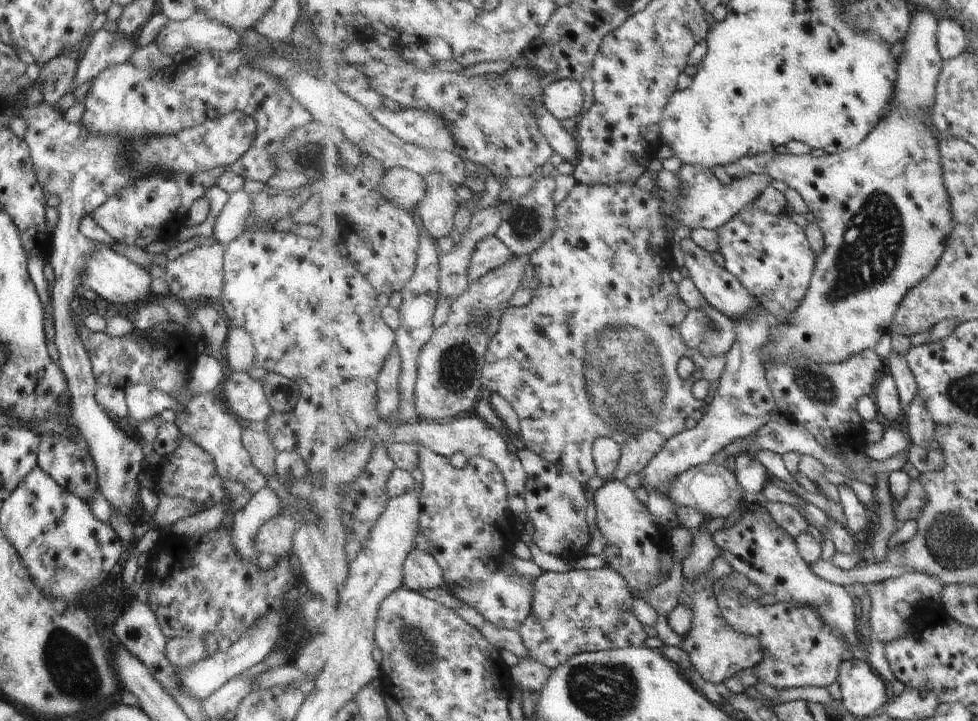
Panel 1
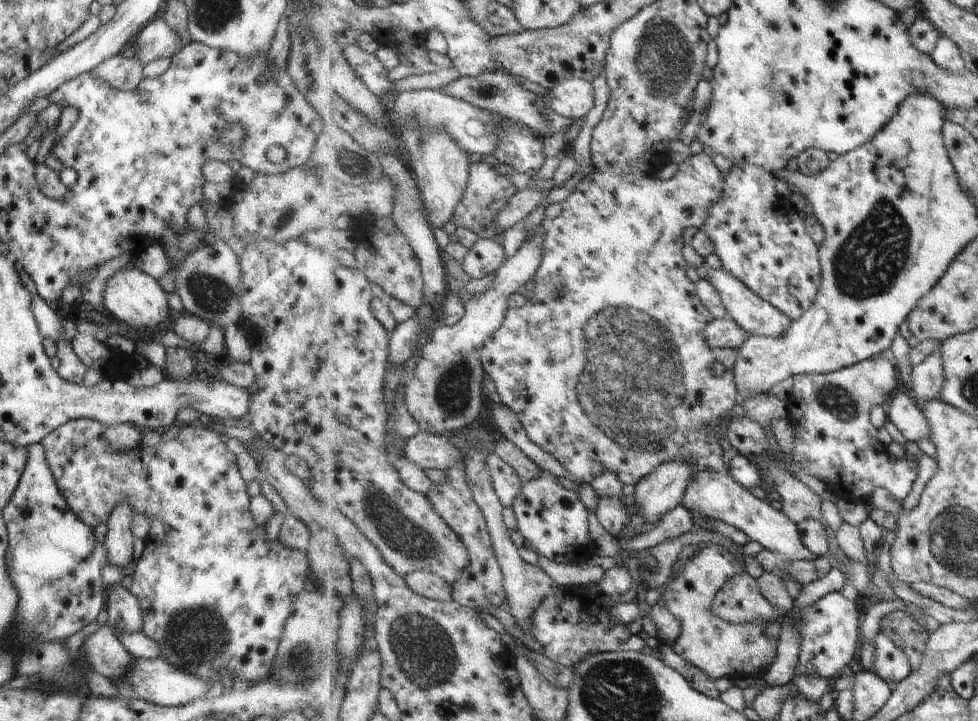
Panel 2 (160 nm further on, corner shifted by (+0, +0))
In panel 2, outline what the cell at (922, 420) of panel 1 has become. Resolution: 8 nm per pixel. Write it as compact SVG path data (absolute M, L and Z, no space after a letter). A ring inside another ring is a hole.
M943 342L936 346L936 349L921 363L913 368L910 394L915 402L922 408L922 404L929 399L939 397L944 385L944 366L942 361Z

